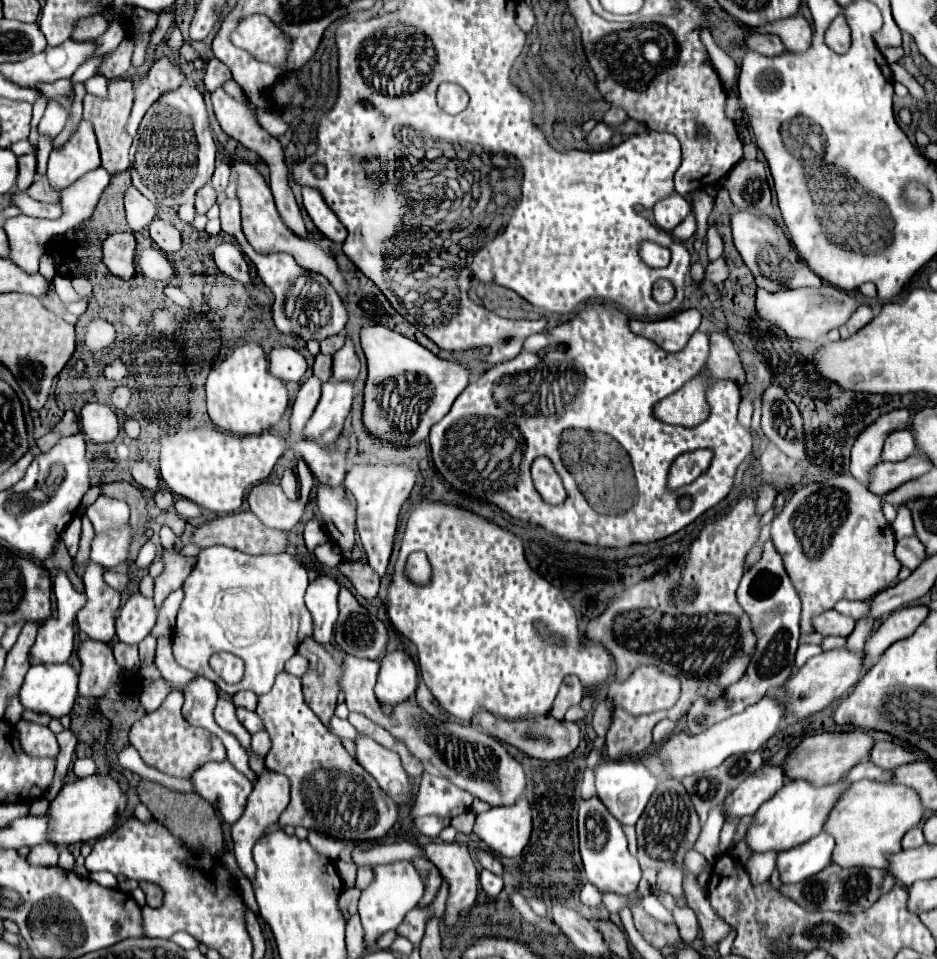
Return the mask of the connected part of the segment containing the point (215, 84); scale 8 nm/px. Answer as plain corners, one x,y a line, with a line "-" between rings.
217,58
207,62
207,72
205,72
205,80
203,82
205,82
205,88
209,92
215,92
217,88
221,88
221,84
225,80
229,80
229,78
231,78
231,72

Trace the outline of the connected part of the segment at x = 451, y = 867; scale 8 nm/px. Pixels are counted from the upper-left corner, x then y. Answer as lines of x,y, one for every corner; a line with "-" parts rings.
430,842
424,846
427,857
449,882
449,898
445,910
445,924
453,928
459,922
459,912
469,910
475,900
479,876
475,876
475,860
465,844
459,842

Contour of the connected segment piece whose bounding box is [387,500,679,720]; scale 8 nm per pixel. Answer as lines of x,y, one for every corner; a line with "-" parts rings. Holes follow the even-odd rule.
423,500
409,514
393,582
389,586
387,614
393,626
417,646
421,678
439,706
459,720
469,720
479,710
487,710
505,720
545,716
552,708
563,676
567,674
575,674
589,690
609,684
609,701
615,708
623,708
633,716
671,708
679,698
679,680
661,674
655,666
641,666
627,680
617,682
615,664
607,648
587,642
579,632
575,610
563,592
535,570
529,570
523,540
493,520
451,502
-
417,551
429,554
429,564
433,570
431,580
425,586
411,582
405,574
407,556
-
535,620
543,620
551,634
561,634
565,638
565,646
557,648
555,644
539,638
533,626

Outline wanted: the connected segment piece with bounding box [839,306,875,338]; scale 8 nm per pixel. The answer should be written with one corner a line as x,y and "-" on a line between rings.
859,306
857,312
849,318
849,322
839,328
841,338
849,338
849,336
853,336
855,332
859,332
863,326
867,326
867,324
873,320
873,316
875,316
875,314
873,314
873,310
871,310
869,306

